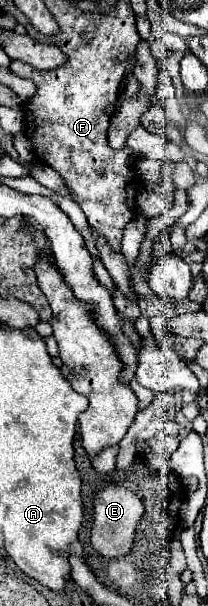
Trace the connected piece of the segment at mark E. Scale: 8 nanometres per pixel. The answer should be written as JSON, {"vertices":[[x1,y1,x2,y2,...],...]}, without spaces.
{"vertices":[[110,485,102,489,94,499,94,521,92,521,92,547,104,557,120,557,130,551,134,541,134,529,144,513,142,501,130,493,126,487]]}

